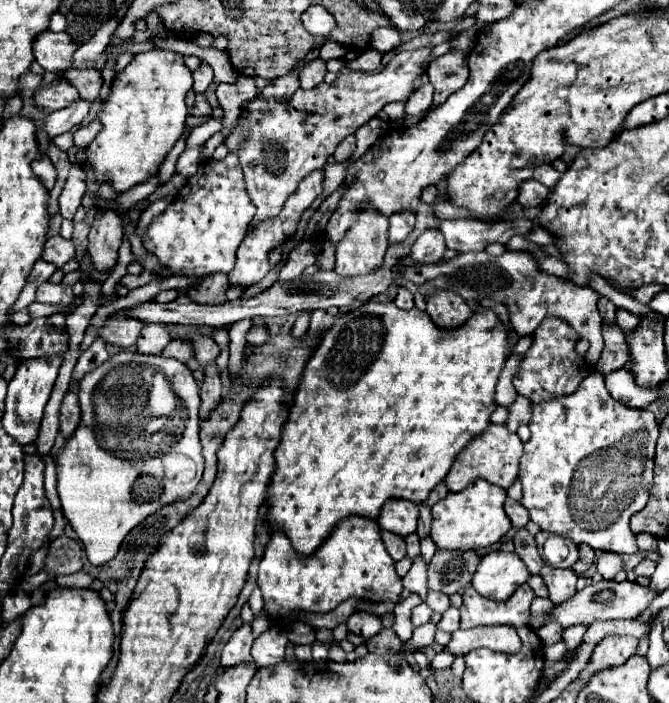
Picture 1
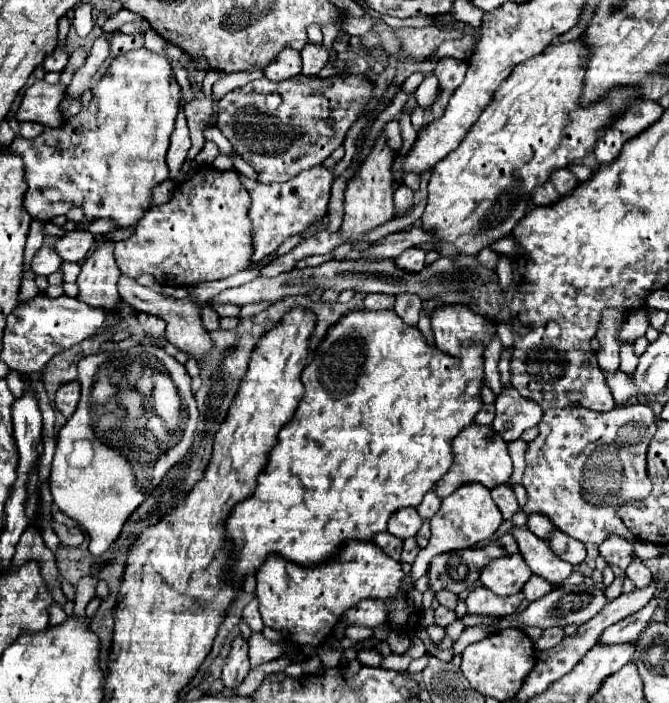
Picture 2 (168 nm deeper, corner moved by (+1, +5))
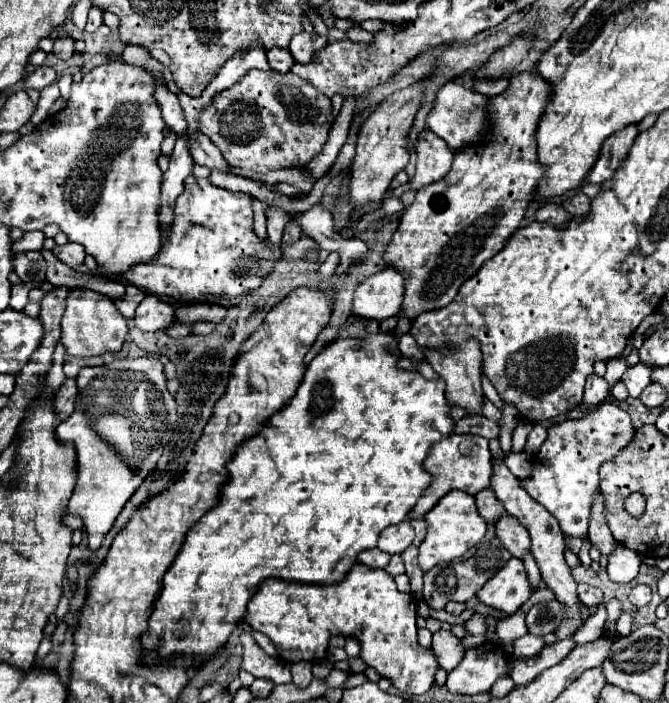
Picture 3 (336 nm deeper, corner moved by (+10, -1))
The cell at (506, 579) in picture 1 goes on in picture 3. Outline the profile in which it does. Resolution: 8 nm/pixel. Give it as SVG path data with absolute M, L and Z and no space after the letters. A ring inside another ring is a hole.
M510 558L506 566L490 578L478 592L480 602L492 606L504 614L514 614L532 594L526 580L524 562L520 558Z

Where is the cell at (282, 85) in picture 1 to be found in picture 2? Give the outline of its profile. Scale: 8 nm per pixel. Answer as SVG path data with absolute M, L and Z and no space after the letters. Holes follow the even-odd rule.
M285 48L275 56L275 60L265 68L265 76L271 82L293 78L301 72L301 56L293 48Z

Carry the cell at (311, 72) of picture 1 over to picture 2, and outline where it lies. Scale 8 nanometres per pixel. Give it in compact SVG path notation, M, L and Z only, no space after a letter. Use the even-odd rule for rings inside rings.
M309 42L303 52L301 52L301 62L303 62L303 74L305 76L315 76L329 60L329 50L323 44L313 44Z

